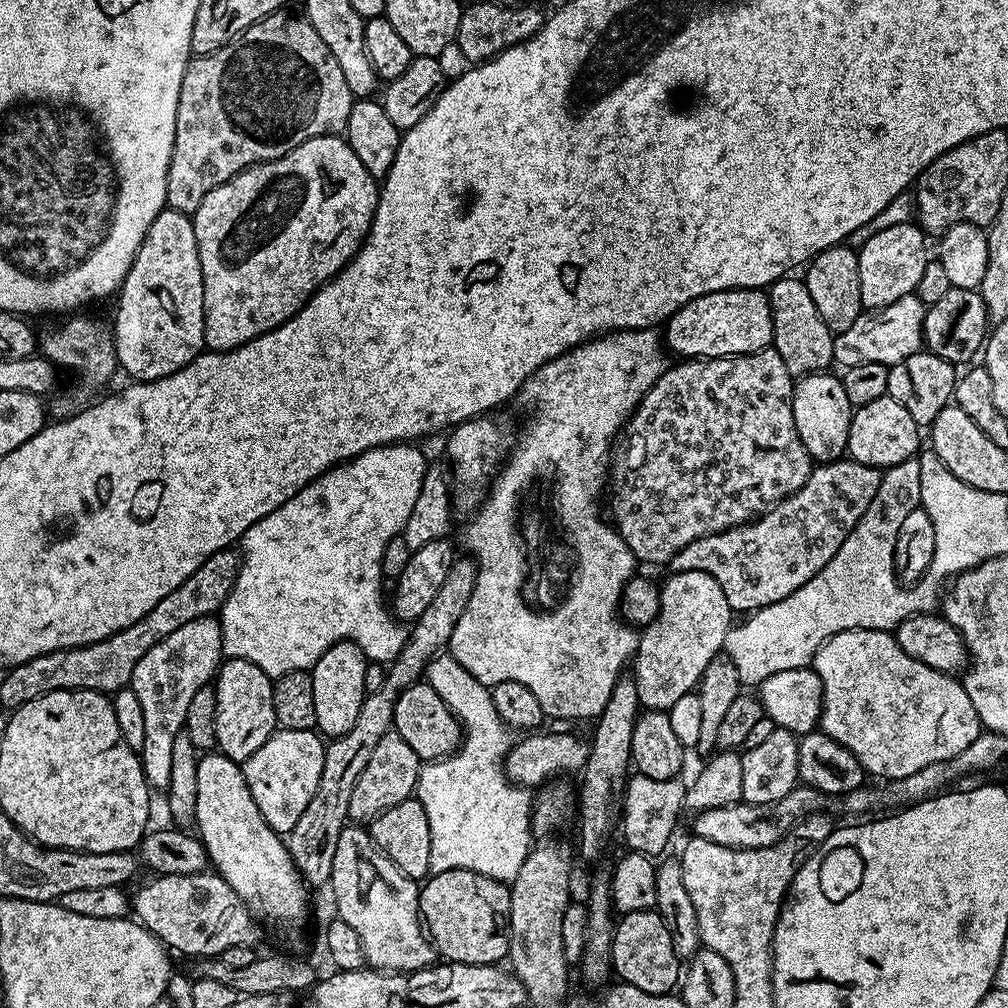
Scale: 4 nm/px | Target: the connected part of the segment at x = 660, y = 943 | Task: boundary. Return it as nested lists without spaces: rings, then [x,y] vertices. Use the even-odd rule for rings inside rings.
[[[647,908],[625,912],[615,921],[612,934],[612,968],[621,981],[638,986],[650,994],[663,996],[677,987],[682,976],[682,964],[674,950],[670,930],[660,913]]]

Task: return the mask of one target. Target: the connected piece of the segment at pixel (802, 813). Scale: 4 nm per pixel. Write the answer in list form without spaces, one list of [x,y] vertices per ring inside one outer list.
[[[798,786],[786,798],[782,798],[776,804],[731,804],[730,806],[718,806],[707,808],[699,813],[693,822],[692,828],[701,840],[709,840],[718,846],[730,846],[731,848],[769,848],[791,830],[795,824],[800,823],[822,801],[821,793],[807,786]]]

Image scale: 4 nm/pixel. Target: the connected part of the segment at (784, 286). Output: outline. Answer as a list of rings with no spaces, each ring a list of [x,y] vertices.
[[[789,274],[776,280],[767,289],[774,334],[771,347],[778,350],[786,370],[794,378],[809,376],[815,372],[827,372],[833,367],[834,333],[822,322],[818,310],[814,307],[814,298],[810,298],[810,290],[806,290],[803,279]]]

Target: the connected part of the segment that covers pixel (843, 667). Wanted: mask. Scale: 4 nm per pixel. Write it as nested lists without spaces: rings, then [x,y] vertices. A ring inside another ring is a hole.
[[[855,628],[834,634],[816,652],[811,667],[815,668],[822,686],[819,731],[826,733],[830,738],[834,738],[842,746],[846,746],[846,750],[850,750],[850,754],[854,754],[854,758],[858,758],[858,762],[864,767],[865,773],[869,777],[881,776],[879,779],[887,782],[901,780],[910,774],[918,774],[918,770],[922,770],[922,766],[942,762],[946,758],[954,758],[954,754],[962,754],[962,750],[966,750],[966,746],[970,746],[970,742],[974,742],[974,738],[978,738],[982,731],[980,719],[974,710],[974,702],[970,702],[970,694],[966,694],[963,683],[955,675],[939,672],[914,658],[910,658],[898,646],[892,632],[879,632],[873,628]]]

